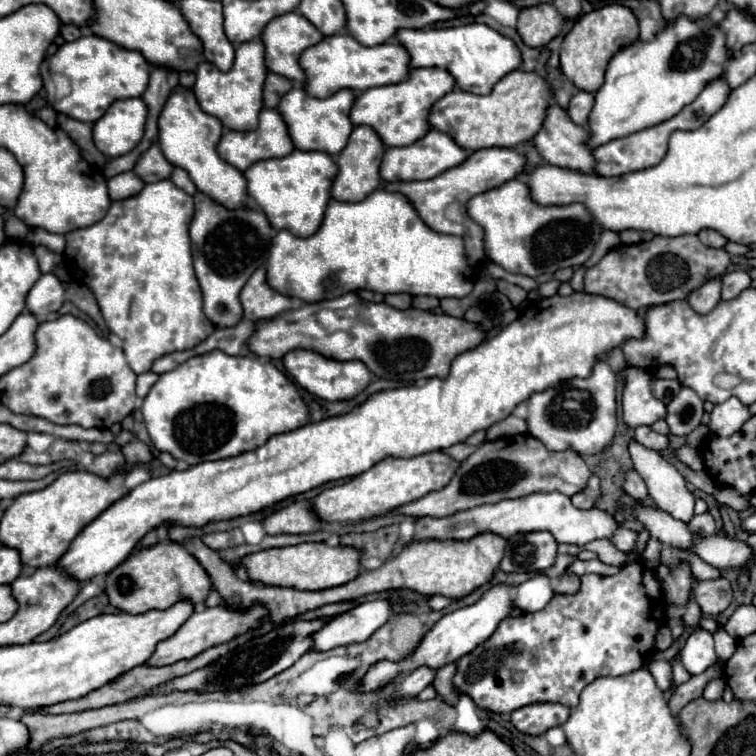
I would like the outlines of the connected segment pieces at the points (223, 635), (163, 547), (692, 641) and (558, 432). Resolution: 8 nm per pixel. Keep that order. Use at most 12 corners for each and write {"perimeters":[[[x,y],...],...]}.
{"perimeters":[[[195,610],[147,666],[167,666],[257,628],[267,614]],[[179,542],[137,548],[105,576],[129,614],[201,604],[205,568]],[[695,630],[681,650],[689,674],[717,662],[711,632]],[[597,360],[527,400],[547,450],[597,454],[617,432],[615,374]]]}

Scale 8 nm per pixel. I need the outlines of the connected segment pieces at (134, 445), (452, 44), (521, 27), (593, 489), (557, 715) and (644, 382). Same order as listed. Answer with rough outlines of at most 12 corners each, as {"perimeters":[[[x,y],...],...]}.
{"perimeters":[[[139,440],[121,448],[133,466],[149,464],[153,454]],[[485,24],[397,30],[409,68],[437,66],[489,94],[521,66]],[[553,4],[519,12],[517,32],[529,48],[549,44],[563,18]],[[589,478],[587,490],[571,496],[577,508],[593,508],[599,496],[599,478]],[[539,702],[511,712],[511,724],[539,736],[561,726],[571,708]],[[627,368],[623,420],[651,426],[667,408],[651,394],[651,378]]]}

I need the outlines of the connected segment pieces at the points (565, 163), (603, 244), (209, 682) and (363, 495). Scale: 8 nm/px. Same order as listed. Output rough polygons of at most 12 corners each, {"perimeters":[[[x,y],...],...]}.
{"perimeters":[[[559,104],[545,112],[533,146],[553,166],[593,174],[587,128]],[[603,230],[583,268],[595,266],[619,244],[619,234]],[[331,618],[295,620],[151,690],[235,690],[311,650]],[[441,452],[385,458],[311,500],[327,524],[387,514],[453,478]]]}

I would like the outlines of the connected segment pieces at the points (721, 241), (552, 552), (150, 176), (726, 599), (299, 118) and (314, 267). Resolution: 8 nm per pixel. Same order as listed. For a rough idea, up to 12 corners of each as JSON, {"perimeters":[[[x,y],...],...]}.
{"perimeters":[[[701,230],[699,240],[711,248],[723,248],[727,238],[715,230]],[[549,532],[507,540],[501,570],[543,572],[555,562]],[[151,144],[133,166],[143,182],[159,182],[171,176],[157,144]],[[725,578],[697,582],[703,614],[721,614],[733,600]],[[355,94],[279,100],[295,148],[335,156],[347,144]],[[397,192],[329,200],[271,240],[267,284],[463,298],[463,240]]]}

